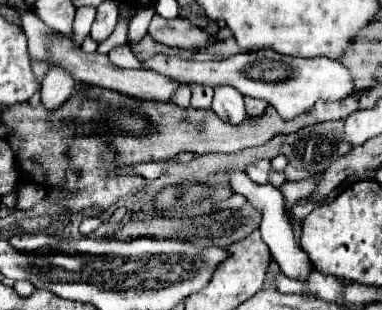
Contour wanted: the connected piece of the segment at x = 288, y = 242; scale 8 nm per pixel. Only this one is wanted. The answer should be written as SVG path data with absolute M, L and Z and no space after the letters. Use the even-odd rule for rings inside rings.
M227 170L227 176L229 176L229 186L233 188L233 192L245 196L255 208L259 208L263 212L263 220L261 220L261 236L263 236L263 242L269 246L275 262L279 264L281 272L289 278L301 278L305 280L309 276L309 272L313 272L313 264L309 260L309 256L295 244L295 236L293 236L293 230L291 230L291 224L287 220L287 214L285 214L285 208L283 208L283 196L281 192L271 186L271 184L255 184L249 180L249 176L241 170Z

